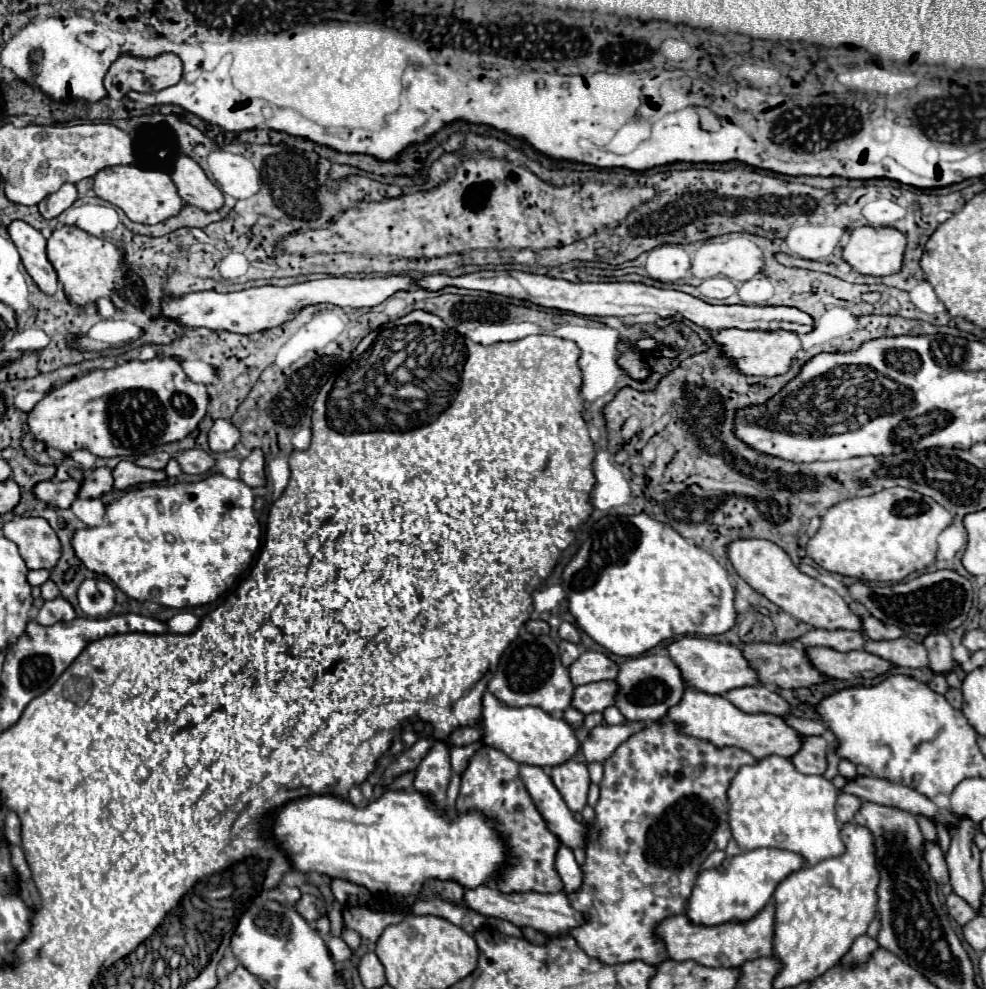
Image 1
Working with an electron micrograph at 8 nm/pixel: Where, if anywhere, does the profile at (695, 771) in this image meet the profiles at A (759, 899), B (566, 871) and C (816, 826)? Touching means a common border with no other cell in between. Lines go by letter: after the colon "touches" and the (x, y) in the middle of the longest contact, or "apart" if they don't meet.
A: touches (692, 890)
B: touches (580, 882)
C: touches (727, 799)

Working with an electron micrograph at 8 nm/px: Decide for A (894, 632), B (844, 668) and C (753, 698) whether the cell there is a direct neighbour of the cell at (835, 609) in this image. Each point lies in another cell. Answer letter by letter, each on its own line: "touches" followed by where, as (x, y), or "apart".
A: touches (861, 623)
B: apart
C: apart

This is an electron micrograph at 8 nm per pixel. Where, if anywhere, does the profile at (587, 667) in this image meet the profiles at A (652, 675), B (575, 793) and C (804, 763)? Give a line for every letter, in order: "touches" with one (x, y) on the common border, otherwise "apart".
A: touches (617, 670)
B: apart
C: apart

